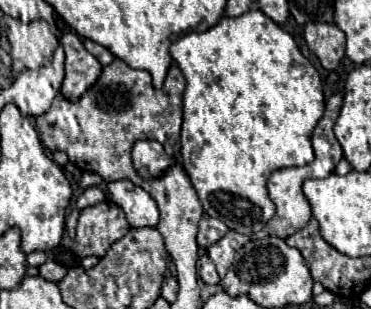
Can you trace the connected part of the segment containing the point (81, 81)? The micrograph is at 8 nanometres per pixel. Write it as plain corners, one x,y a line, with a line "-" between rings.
75,32
63,34
61,44
65,48
65,80
61,94
65,100
77,102
97,78
101,78
103,66
85,50
83,40

